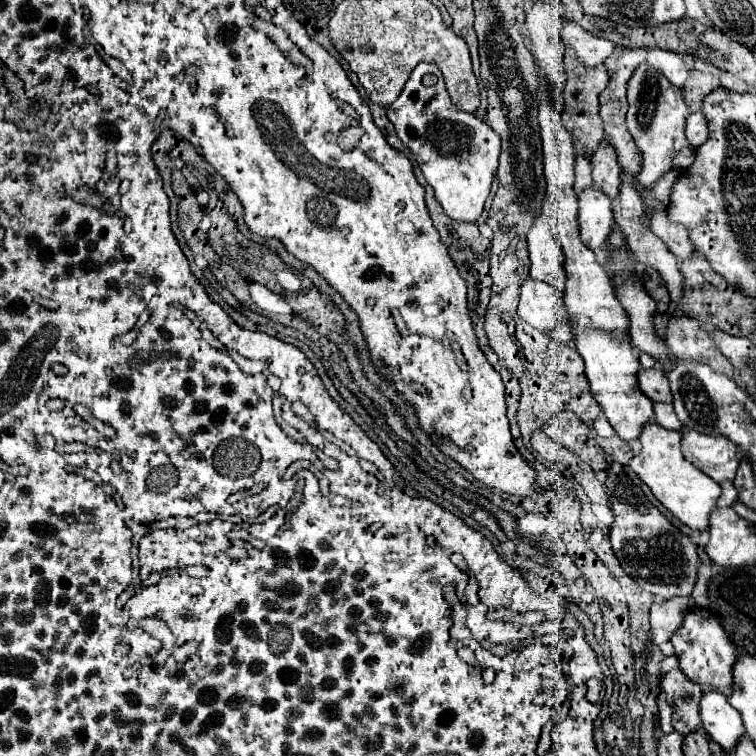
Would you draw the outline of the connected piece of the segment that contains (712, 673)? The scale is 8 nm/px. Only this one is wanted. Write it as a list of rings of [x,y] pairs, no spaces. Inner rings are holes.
[[[690,609],[684,615],[684,621],[680,629],[670,637],[670,643],[676,649],[676,657],[680,663],[680,669],[686,677],[694,679],[694,683],[714,687],[714,689],[730,689],[730,669],[736,659],[736,649],[728,641],[722,625],[708,609]]]

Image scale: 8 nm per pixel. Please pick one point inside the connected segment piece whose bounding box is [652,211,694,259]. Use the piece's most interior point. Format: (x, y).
(675, 235)

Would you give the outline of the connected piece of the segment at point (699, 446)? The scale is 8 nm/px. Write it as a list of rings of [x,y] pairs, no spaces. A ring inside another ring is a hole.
[[[684,431],[682,453],[716,483],[732,481],[740,461],[736,455],[738,451],[734,451],[734,443],[722,437],[702,435],[698,431]]]

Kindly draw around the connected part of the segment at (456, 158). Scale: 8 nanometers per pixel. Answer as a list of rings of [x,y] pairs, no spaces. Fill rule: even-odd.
[[[420,63],[410,79],[406,81],[400,97],[388,107],[388,119],[396,129],[396,135],[400,137],[400,141],[414,153],[426,181],[432,185],[434,193],[436,193],[436,201],[442,205],[442,209],[446,211],[446,215],[454,221],[464,221],[464,223],[474,223],[478,221],[478,217],[484,211],[484,203],[490,195],[492,189],[492,179],[498,167],[498,157],[500,157],[500,139],[498,135],[480,119],[476,119],[470,113],[462,113],[458,111],[458,107],[454,107],[454,103],[448,97],[448,91],[444,87],[444,79],[440,75],[440,71],[436,67],[432,67],[430,63]],[[426,73],[432,73],[438,77],[436,85],[422,85],[422,77]]]

